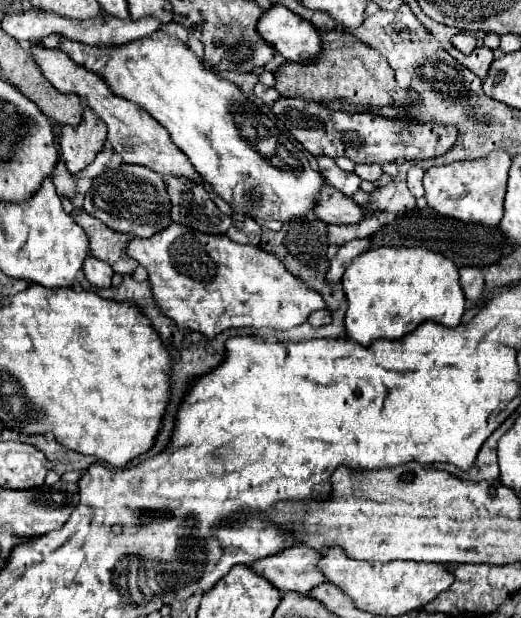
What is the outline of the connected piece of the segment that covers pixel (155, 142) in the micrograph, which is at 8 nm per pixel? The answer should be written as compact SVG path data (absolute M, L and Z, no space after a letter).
M31 44L29 52L35 58L35 64L43 72L43 76L53 86L57 86L57 90L61 90L63 94L67 92L67 94L77 94L77 96L85 98L87 104L99 114L99 118L107 124L107 142L111 144L111 148L117 154L123 156L123 162L141 164L159 174L175 174L175 176L185 176L185 178L201 182L193 164L171 142L169 132L155 118L151 118L151 114L147 114L139 104L133 104L133 102L113 94L111 88L107 86L107 82L99 74L87 70L85 66L77 66L75 62L71 62L71 56L63 54L63 50L59 50L59 48L45 48L39 44Z

